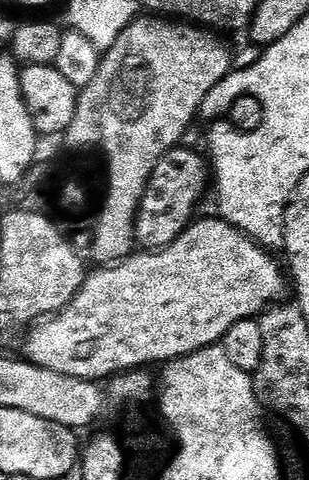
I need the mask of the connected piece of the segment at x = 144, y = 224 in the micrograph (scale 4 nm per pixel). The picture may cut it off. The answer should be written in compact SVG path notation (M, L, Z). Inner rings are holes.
M176 147L168 151L153 167L145 195L139 204L135 220L135 243L140 250L154 251L169 247L196 220L199 200L209 193L209 161L198 148Z

